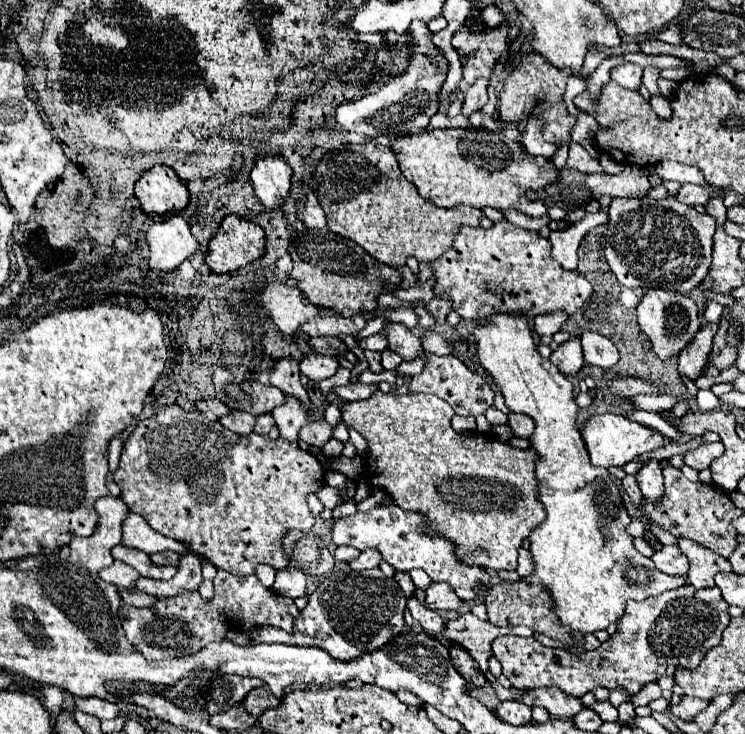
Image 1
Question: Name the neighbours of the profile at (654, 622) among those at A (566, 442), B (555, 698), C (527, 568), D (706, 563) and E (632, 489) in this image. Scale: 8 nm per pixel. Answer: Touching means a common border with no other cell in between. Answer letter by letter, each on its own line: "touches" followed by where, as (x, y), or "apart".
A: touches (647, 598)
B: touches (553, 686)
C: apart
D: touches (700, 588)
E: apart

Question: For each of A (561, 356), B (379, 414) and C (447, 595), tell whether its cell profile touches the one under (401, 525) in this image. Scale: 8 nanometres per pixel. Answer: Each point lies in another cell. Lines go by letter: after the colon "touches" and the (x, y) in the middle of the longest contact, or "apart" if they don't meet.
A: apart
B: touches (438, 536)
C: touches (451, 588)

